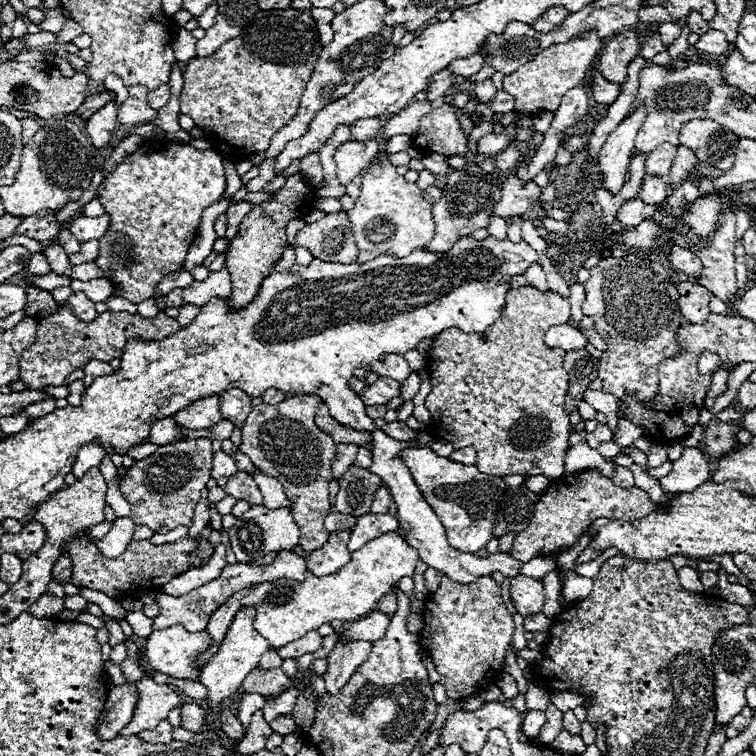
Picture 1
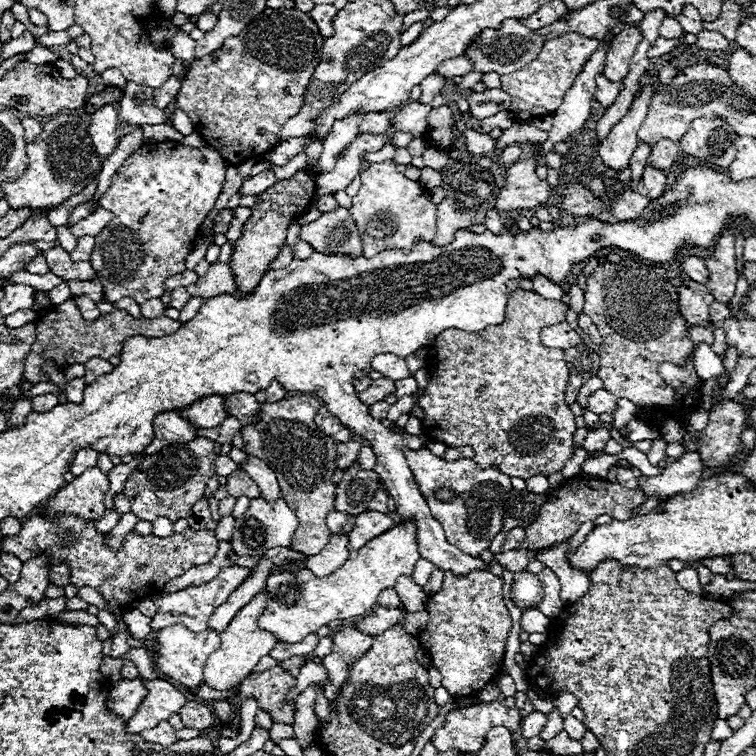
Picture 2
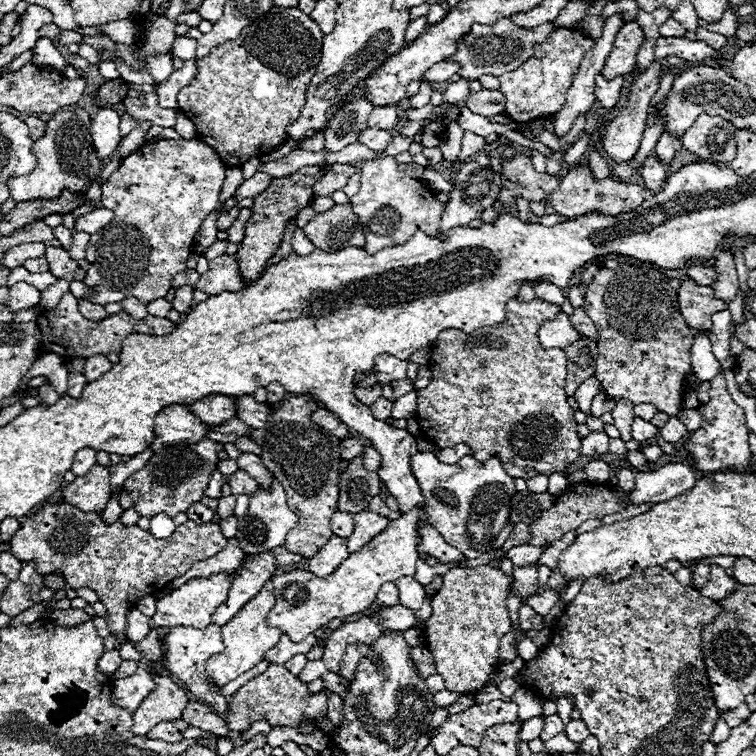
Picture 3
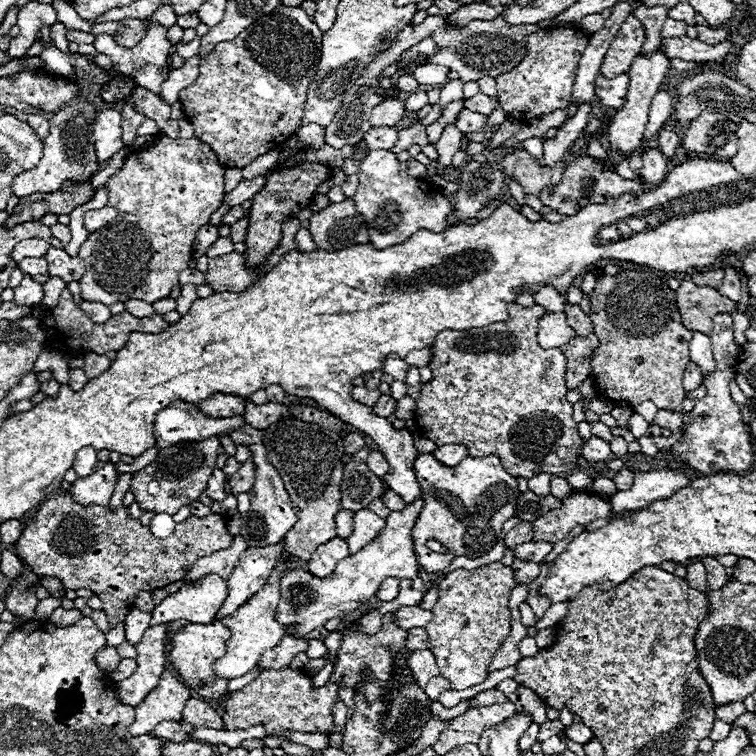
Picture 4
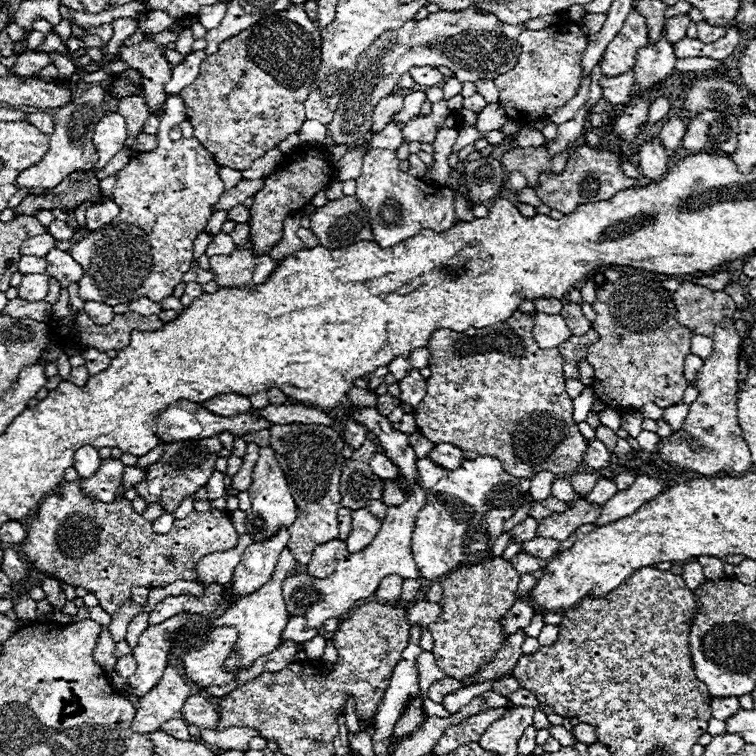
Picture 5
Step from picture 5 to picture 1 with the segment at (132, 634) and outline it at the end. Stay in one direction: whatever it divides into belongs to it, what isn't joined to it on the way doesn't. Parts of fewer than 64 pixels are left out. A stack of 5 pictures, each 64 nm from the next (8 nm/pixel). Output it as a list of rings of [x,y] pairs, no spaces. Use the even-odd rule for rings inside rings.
[[[132,612],[132,614],[128,614],[126,622],[132,626],[134,634],[140,636],[140,638],[146,638],[146,636],[150,636],[154,632],[154,628],[152,628],[154,622],[144,612]]]

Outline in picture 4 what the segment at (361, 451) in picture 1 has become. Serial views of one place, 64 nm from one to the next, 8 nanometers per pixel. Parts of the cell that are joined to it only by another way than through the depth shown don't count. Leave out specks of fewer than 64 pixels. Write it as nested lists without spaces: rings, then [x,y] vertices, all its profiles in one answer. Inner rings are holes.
[[[370,450],[368,458],[366,458],[366,464],[368,464],[368,470],[378,474],[380,478],[388,472],[388,462],[384,460],[384,456],[378,450]]]

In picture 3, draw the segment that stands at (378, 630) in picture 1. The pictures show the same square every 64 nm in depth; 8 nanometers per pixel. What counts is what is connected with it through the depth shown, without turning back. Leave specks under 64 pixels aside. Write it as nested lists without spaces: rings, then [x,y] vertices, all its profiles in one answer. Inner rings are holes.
[[[394,606],[394,608],[380,608],[378,612],[378,624],[384,630],[408,630],[416,624],[414,612],[404,608],[404,606]]]

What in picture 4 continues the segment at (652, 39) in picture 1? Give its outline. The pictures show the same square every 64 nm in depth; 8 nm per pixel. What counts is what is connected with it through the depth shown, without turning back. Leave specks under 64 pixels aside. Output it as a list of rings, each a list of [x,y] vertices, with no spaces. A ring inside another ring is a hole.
[[[688,36],[662,38],[660,50],[668,58],[682,58],[688,62],[714,62],[714,60],[720,60],[728,54],[730,40],[724,40],[722,44],[716,44],[716,46],[708,46],[706,42],[702,42],[698,38],[692,40]]]

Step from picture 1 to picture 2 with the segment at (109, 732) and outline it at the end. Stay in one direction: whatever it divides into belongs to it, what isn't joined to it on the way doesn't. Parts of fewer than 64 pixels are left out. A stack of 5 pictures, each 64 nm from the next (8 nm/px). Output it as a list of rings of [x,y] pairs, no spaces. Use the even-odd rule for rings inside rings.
[[[120,680],[114,682],[114,686],[110,688],[108,694],[108,708],[112,710],[112,714],[130,720],[136,714],[136,708],[140,706],[142,698],[146,696],[146,688],[142,684],[144,680]]]

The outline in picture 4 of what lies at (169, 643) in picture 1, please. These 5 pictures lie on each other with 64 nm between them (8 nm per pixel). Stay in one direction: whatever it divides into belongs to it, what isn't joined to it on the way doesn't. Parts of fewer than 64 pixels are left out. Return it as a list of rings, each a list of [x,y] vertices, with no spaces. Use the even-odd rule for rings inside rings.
[[[212,620],[210,624],[188,624],[182,626],[180,630],[176,630],[172,634],[172,642],[170,642],[170,664],[174,666],[174,670],[180,674],[180,678],[184,680],[184,684],[194,690],[196,694],[200,694],[206,702],[210,702],[214,708],[218,708],[222,704],[222,698],[226,694],[226,686],[228,680],[216,678],[212,672],[212,662],[220,656],[226,654],[226,640],[230,638],[230,632],[226,626],[222,626],[218,620]]]

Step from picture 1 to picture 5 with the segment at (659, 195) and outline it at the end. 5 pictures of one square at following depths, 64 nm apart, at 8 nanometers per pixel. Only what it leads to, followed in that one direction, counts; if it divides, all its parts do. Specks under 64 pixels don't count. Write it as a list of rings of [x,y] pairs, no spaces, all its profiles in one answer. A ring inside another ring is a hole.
[[[646,142],[638,150],[640,172],[650,180],[660,180],[668,172],[668,154],[660,142]]]

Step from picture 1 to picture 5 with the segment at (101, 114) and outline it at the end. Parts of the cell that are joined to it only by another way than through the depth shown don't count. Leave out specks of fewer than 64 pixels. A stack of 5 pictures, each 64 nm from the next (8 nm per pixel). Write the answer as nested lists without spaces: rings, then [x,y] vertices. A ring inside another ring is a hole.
[[[108,112],[94,130],[94,146],[98,150],[96,170],[102,170],[108,160],[124,148],[126,140],[126,122],[118,112]]]

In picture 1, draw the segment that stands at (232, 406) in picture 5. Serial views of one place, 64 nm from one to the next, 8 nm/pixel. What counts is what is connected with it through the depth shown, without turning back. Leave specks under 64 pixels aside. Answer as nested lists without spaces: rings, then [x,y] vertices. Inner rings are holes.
[[[200,398],[200,402],[192,402],[192,406],[186,406],[180,414],[174,414],[174,420],[184,428],[210,428],[222,420],[220,402],[218,398]]]

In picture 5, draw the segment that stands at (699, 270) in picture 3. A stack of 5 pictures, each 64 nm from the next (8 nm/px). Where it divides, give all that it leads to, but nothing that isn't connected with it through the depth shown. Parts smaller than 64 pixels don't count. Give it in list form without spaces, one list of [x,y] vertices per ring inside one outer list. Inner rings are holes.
[[[718,272],[718,274],[712,274],[712,276],[702,276],[702,278],[694,278],[694,284],[700,284],[700,286],[706,286],[708,290],[722,290],[730,280],[730,274],[728,272]]]

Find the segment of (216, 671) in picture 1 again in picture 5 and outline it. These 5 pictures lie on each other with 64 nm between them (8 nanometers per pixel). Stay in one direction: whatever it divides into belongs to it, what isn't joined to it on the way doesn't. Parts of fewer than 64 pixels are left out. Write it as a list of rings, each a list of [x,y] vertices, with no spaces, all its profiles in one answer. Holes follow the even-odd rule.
[[[284,548],[280,558],[278,558],[278,564],[274,568],[272,578],[260,590],[240,598],[232,608],[228,608],[220,618],[214,620],[214,626],[234,626],[238,632],[234,652],[230,654],[230,658],[226,658],[226,662],[222,666],[224,670],[242,672],[242,670],[250,668],[256,658],[276,650],[276,646],[280,644],[282,630],[286,628],[286,622],[288,622],[288,614],[284,608],[284,598],[282,598],[282,582],[286,576],[294,574],[294,570],[296,570],[296,560],[290,554],[290,550]]]

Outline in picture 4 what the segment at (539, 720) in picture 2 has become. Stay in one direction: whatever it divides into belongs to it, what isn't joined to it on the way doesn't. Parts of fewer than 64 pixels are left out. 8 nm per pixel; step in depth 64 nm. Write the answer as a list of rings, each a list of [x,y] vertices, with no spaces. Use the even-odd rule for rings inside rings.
[[[532,722],[532,724],[528,726],[528,730],[522,734],[520,742],[518,742],[520,750],[530,750],[530,746],[532,746],[532,744],[538,740],[538,732],[540,732],[540,724]]]

